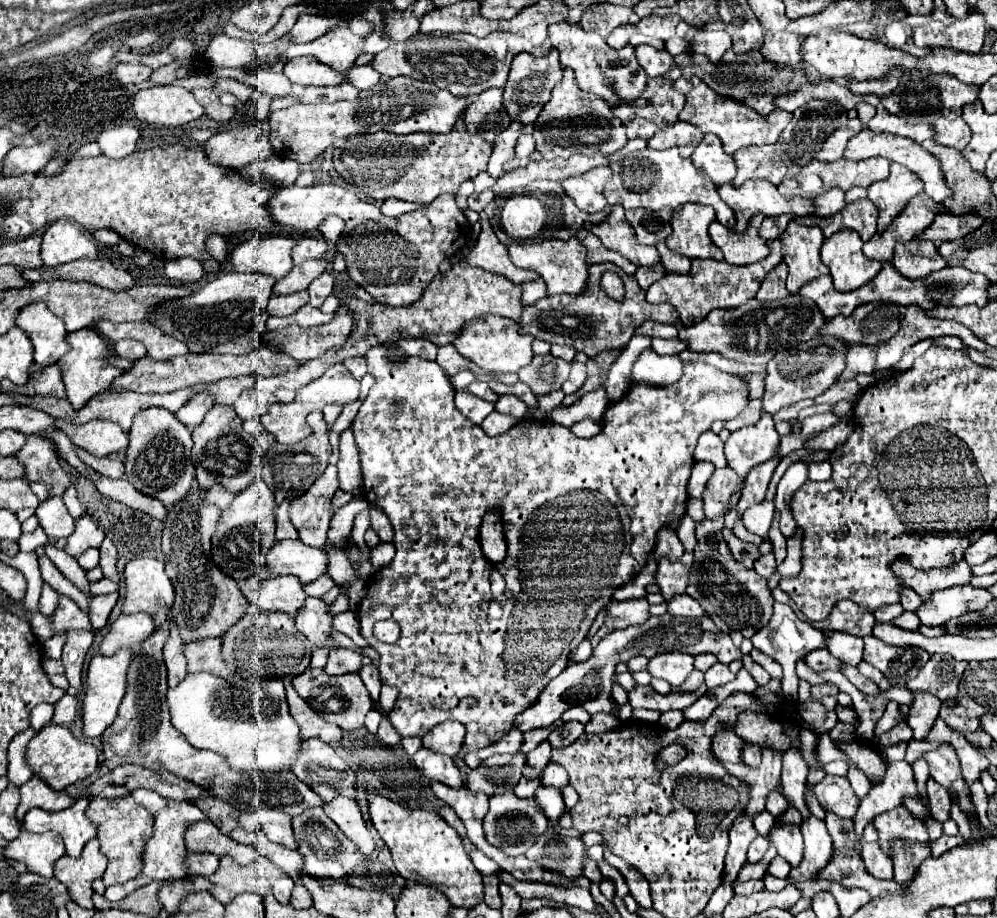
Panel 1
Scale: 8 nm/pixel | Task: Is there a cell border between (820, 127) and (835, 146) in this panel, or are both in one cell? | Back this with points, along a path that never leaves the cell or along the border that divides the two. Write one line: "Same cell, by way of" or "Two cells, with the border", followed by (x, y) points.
Two cells, with the border (814, 158), (829, 135), (837, 129), (841, 129)

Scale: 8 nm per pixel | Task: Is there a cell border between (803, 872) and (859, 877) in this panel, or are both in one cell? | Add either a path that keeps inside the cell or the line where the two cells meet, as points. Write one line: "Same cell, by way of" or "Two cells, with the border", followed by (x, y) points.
Two cells, with the border (816, 879), (818, 873), (828, 864), (832, 854), (832, 838), (829, 836), (829, 831), (823, 820)

